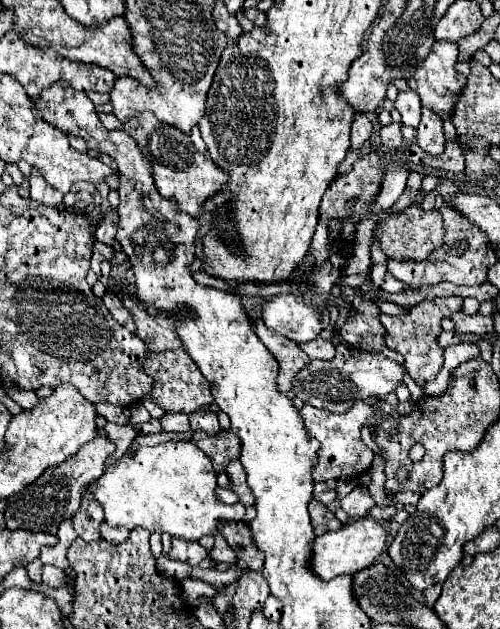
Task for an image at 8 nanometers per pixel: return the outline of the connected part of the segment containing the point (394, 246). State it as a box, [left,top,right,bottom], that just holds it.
[372,189,446,263]

